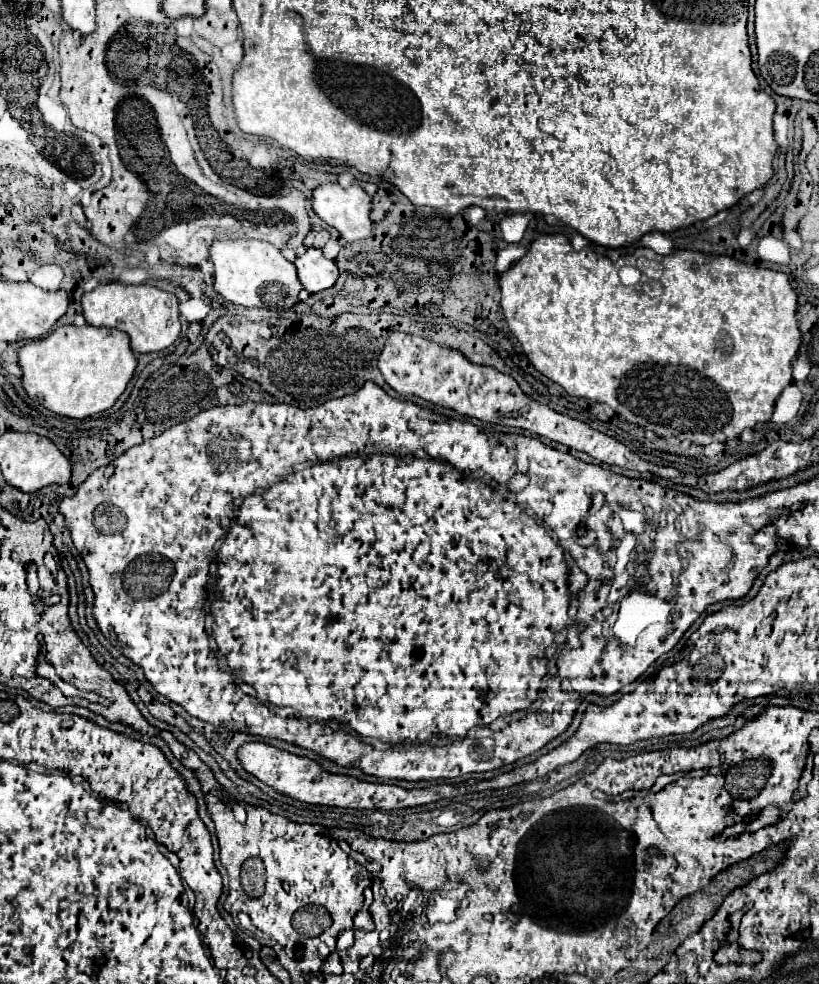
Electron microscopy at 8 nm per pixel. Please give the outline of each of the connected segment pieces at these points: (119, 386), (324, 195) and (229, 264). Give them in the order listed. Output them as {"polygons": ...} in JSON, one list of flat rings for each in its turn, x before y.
{"polygons":[[[64,325,54,329,50,335,30,341,20,347,18,363,22,369,22,387,36,403,54,411,56,415,84,419,92,417,100,411,106,411,114,405,114,401,124,393,126,385,130,383,134,369,136,369,136,355,130,349,130,339,116,329,108,327,90,327,90,325]],[[326,183,326,185,316,187,312,191,312,209,324,223,334,227,346,241,358,241,372,235,374,223,368,219,370,209,372,209,372,199,358,185,342,187,338,183]],[[216,241,210,247,210,261,214,263,214,289,234,305,290,309,298,303,302,283,298,283,296,267,266,241]]]}

